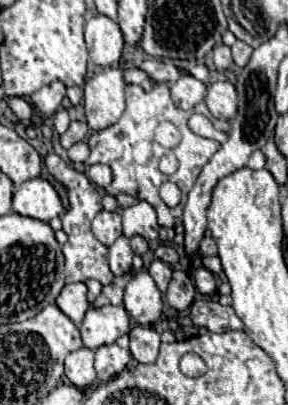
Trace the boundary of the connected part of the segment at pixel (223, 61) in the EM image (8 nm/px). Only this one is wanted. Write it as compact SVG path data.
M219 45L219 47L213 49L213 63L215 63L217 71L227 71L233 65L231 51L229 51L227 45Z

